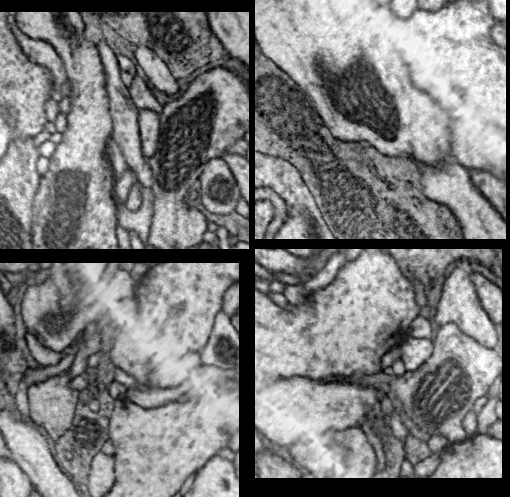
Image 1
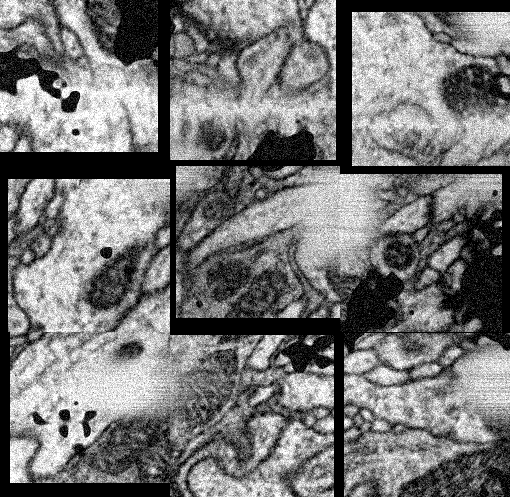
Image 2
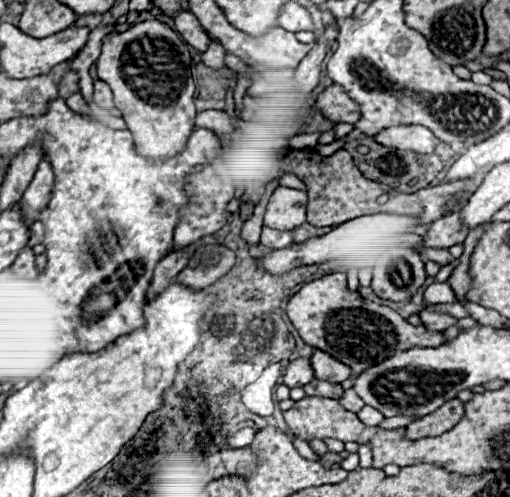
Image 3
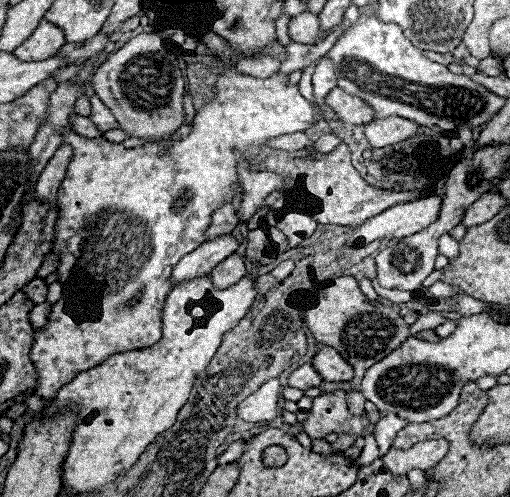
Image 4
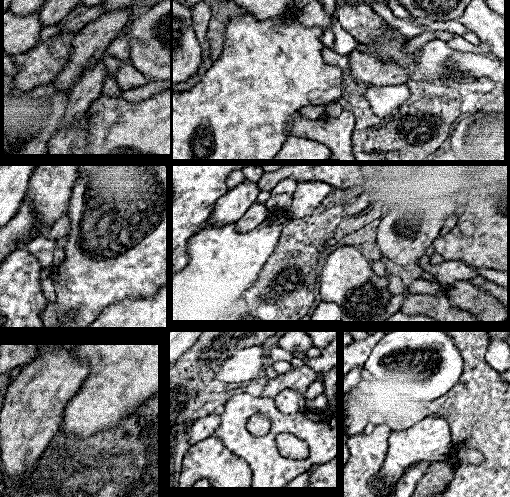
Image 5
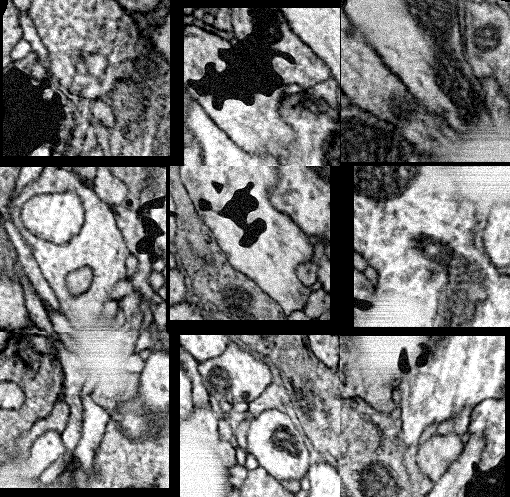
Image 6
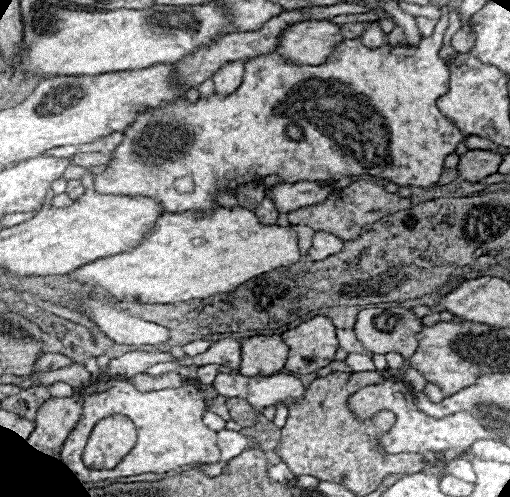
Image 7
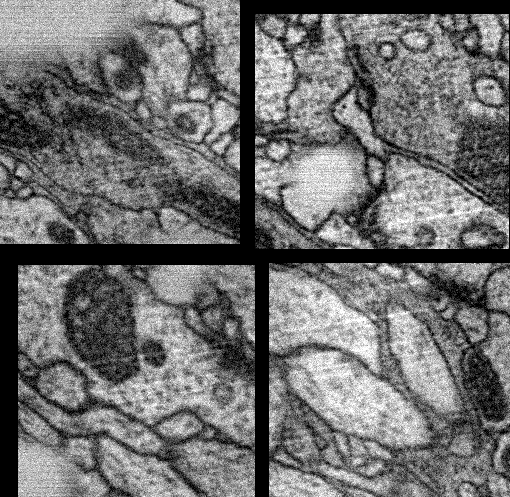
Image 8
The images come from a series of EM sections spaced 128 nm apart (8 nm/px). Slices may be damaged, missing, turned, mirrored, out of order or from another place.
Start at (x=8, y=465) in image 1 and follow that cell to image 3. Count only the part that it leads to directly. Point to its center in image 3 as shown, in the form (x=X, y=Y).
(x=504, y=182)

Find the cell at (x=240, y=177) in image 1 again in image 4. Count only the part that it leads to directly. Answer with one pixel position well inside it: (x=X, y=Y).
(x=487, y=208)

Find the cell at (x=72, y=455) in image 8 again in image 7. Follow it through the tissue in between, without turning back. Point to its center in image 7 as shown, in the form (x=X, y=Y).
(x=250, y=10)

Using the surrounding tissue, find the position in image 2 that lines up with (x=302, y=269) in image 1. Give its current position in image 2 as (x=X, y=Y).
(x=35, y=191)

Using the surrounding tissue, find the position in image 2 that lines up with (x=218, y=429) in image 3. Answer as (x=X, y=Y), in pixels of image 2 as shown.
(x=217, y=396)

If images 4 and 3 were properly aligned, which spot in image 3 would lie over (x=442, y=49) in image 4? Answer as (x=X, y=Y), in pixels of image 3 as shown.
(x=451, y=56)

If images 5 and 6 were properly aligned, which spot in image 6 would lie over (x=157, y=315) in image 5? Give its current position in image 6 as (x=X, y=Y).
(x=226, y=166)

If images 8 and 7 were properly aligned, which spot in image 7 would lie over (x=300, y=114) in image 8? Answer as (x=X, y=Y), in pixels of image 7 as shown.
(x=323, y=416)

